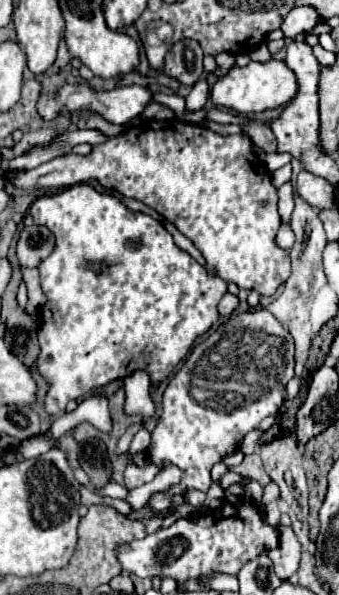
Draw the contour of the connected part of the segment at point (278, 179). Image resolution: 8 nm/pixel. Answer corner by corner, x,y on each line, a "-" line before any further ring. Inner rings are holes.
289,163
283,166
282,168
271,173
271,180
273,185
276,188
279,188
284,183
289,181
291,179
291,176
292,176
292,167
291,164

